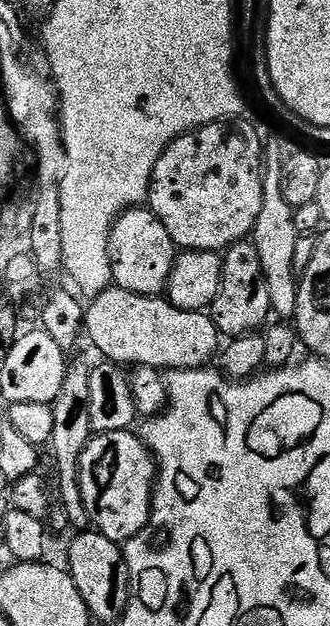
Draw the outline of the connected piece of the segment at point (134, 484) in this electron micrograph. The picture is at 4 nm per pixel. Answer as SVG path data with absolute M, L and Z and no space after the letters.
M127 430L125 432L99 432L91 436L88 446L80 458L78 477L80 478L80 494L84 498L89 523L97 532L122 546L136 534L147 531L150 510L154 507L156 465L154 456L146 447L141 435Z

